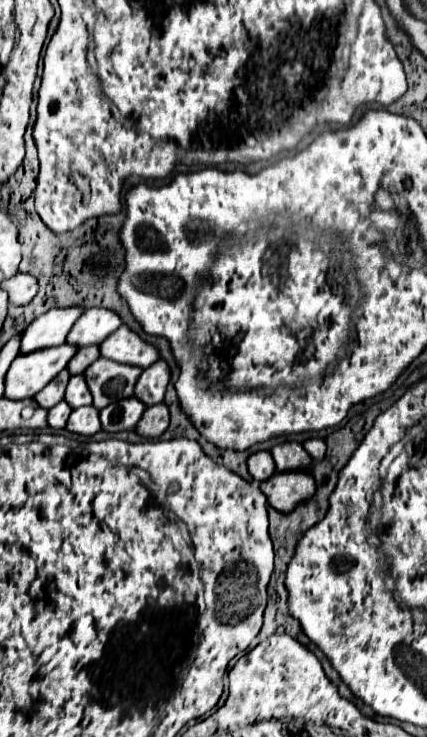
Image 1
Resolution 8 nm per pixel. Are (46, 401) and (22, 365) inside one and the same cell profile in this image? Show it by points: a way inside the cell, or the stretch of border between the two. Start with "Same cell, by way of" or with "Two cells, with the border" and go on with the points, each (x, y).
Two cells, with the border (33, 399), (33, 396), (45, 388), (59, 372), (66, 369)

